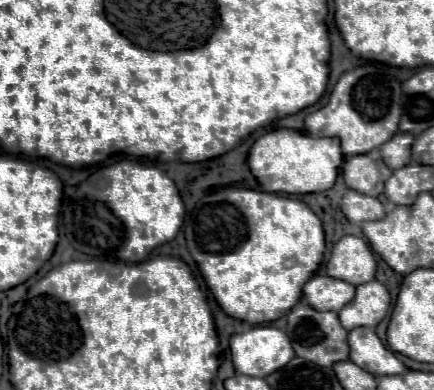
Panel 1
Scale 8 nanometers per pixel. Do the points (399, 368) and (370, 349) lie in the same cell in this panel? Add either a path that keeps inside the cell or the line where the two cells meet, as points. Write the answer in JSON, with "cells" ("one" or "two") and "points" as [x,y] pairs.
{"cells":"one","points":[[389,367]]}

